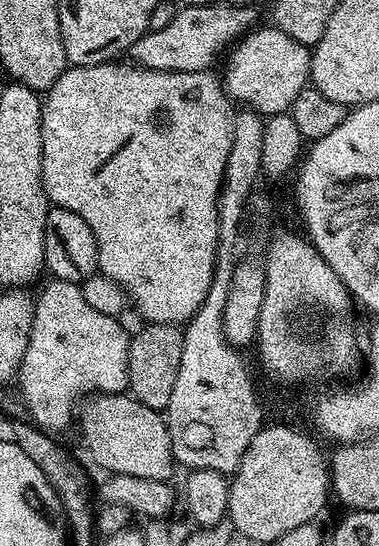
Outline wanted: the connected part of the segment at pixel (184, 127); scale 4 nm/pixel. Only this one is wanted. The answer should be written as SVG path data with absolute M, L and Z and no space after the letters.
M110 61L100 63L99 65L87 65L86 67L70 66L61 74L59 81L55 81L55 85L51 85L49 91L44 92L43 102L41 104L41 137L43 139L43 189L45 196L49 198L50 204L54 207L62 207L63 209L71 209L71 213L79 213L79 217L83 217L83 221L87 221L87 225L91 225L91 233L95 233L95 241L97 242L97 270L100 274L106 275L115 281L123 290L130 300L137 302L137 311L145 318L146 324L151 323L171 323L174 325L184 325L192 319L193 314L203 305L203 301L207 297L207 293L211 289L211 281L213 280L213 270L215 269L215 257L217 256L217 198L221 192L221 182L225 176L227 169L227 153L231 153L231 125L233 124L234 112L229 111L230 96L227 94L227 88L220 78L213 76L212 70L208 71L156 71L155 69L147 69L139 67L132 62Z

